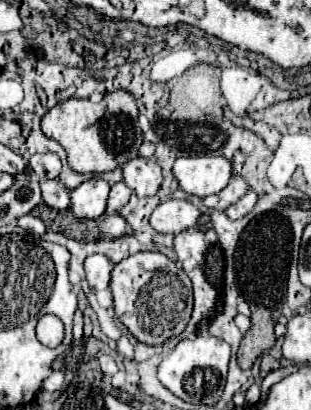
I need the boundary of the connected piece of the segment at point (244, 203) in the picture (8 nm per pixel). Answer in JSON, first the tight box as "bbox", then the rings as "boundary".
{"bbox":[226,190,258,220],"boundary":[[[248,190],[236,204],[232,204],[228,210],[226,210],[226,216],[230,218],[230,220],[238,220],[238,218],[244,218],[252,208],[254,208],[254,204],[256,204],[256,200],[258,200],[258,196],[256,196],[256,192],[254,190]]]}

